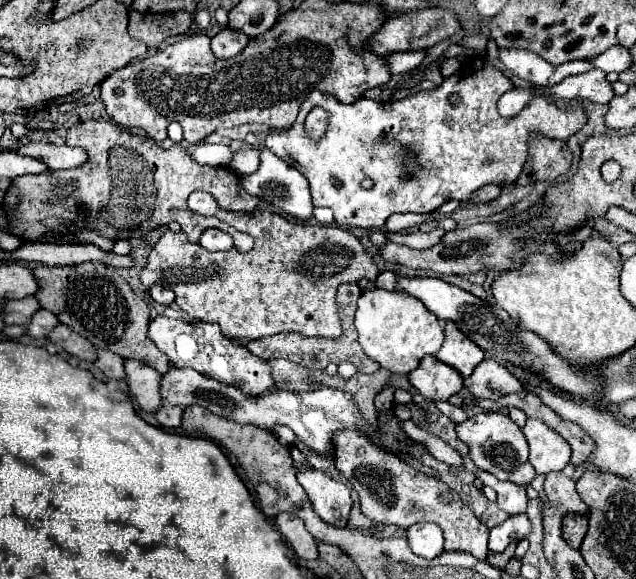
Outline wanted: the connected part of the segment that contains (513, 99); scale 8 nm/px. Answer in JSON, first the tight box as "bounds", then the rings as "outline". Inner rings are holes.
{"bounds":[498,87,534,117],"outline":[[[518,87],[518,89],[512,89],[512,91],[504,93],[498,101],[498,113],[502,117],[518,115],[524,109],[524,105],[532,99],[532,95],[534,95],[534,89],[530,89],[530,87],[528,89]]]}

